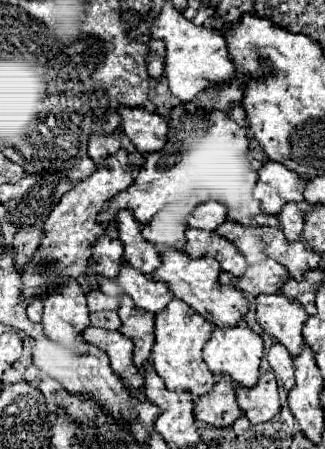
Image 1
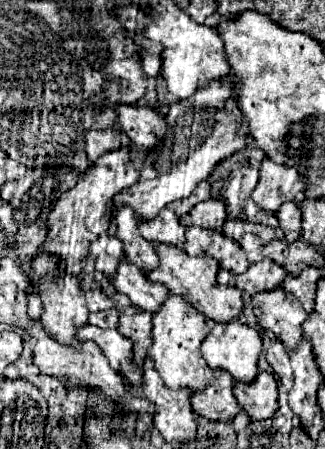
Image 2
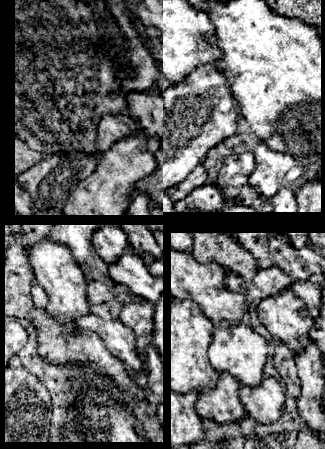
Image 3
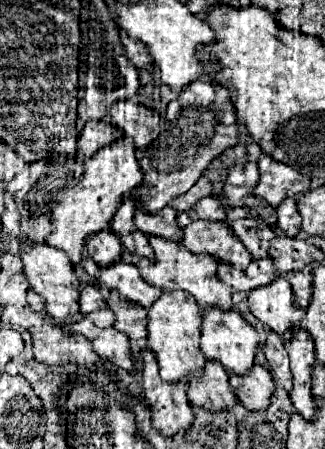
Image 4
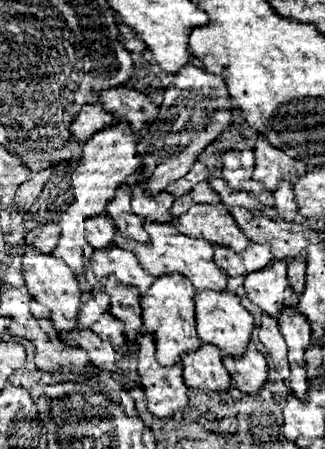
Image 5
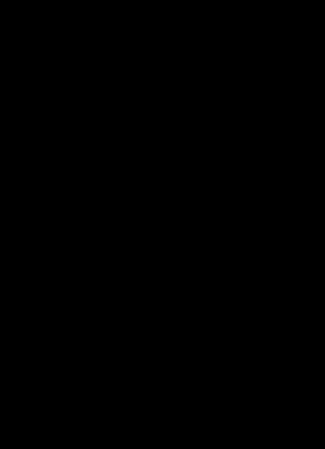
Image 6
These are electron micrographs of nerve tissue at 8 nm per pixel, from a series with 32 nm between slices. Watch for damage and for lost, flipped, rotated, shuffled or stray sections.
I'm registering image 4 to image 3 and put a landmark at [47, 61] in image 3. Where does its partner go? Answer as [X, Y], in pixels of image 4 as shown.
[32, 71]

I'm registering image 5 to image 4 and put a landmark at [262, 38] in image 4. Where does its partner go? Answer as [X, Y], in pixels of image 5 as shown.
[259, 25]

